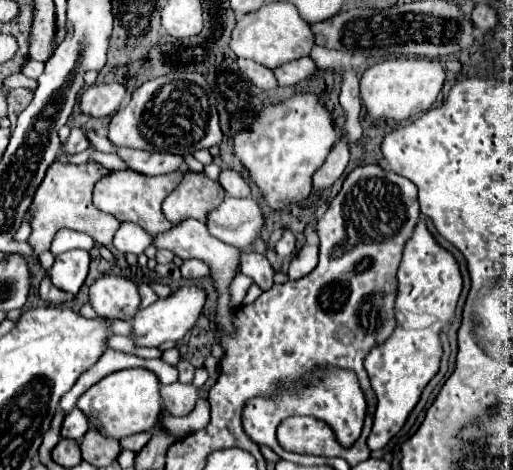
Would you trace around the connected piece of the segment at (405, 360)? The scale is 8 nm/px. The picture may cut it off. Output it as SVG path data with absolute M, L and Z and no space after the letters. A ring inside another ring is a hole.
M420 220L412 238L406 242L404 258L398 268L397 326L394 334L382 346L376 346L364 362L377 400L374 426L368 436L370 450L384 448L404 426L408 414L420 400L424 386L438 372L442 356L440 332L452 320L460 292L462 276L454 256L436 244L426 224ZM426 296L430 306L426 306Z

